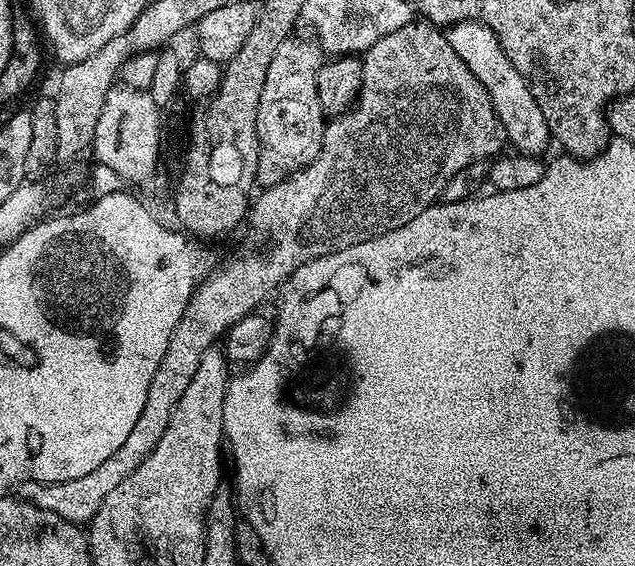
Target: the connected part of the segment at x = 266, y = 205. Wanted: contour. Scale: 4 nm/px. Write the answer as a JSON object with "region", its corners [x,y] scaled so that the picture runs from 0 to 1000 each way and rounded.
{"region":[[[647,37],[624,51],[624,58],[598,65],[598,72],[592,72],[592,80],[586,80],[570,104],[570,155],[561,187],[543,203],[515,216],[501,279],[433,330],[417,332],[411,339],[414,345],[395,357],[391,367],[394,415],[400,422],[419,422],[419,443],[381,443],[365,452],[351,472],[348,466],[334,479],[329,491],[320,495],[306,514],[290,560],[283,560],[283,574],[277,574],[271,602],[265,602],[265,617],[258,617],[258,631],[233,687],[233,708],[208,765],[202,765],[202,779],[195,779],[195,786],[189,786],[189,793],[183,793],[183,800],[176,800],[164,822],[145,829],[145,836],[134,843],[99,853],[30,853],[27,873],[39,887],[76,899],[76,906],[88,906],[88,913],[101,913],[101,920],[109,924],[146,924],[157,892],[164,892],[164,878],[170,878],[183,857],[208,843],[208,836],[220,829],[246,786],[252,786],[252,772],[258,772],[258,758],[265,758],[265,744],[271,744],[271,723],[277,723],[277,708],[290,701],[290,687],[296,687],[296,678],[302,675],[321,624],[328,624],[328,617],[354,594],[361,578],[372,574],[372,567],[386,557],[402,555],[411,544],[406,541],[425,519],[427,527],[450,498],[450,491],[472,475],[472,468],[517,454],[535,440],[554,440],[554,433],[567,433],[586,419],[630,405],[630,398],[643,398],[649,383],[661,383],[668,369],[691,357],[707,316],[729,307],[746,288],[783,276],[798,253],[794,221],[787,221],[781,207],[765,154],[756,150],[756,143],[750,143],[750,129],[743,129],[743,122],[724,108],[718,87],[706,80],[701,60],[691,49],[669,37]]]}

